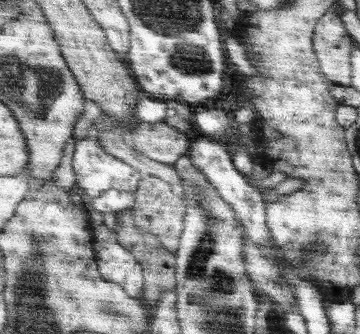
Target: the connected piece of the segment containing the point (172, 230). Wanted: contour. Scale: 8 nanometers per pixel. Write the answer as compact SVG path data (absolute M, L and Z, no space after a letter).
M155 176L140 180L140 185L134 191L135 201L133 213L136 215L136 224L145 229L146 233L153 234L159 243L174 254L180 247L180 237L183 235L184 215L186 212L183 198L171 192L169 182Z

